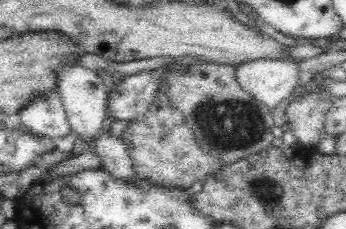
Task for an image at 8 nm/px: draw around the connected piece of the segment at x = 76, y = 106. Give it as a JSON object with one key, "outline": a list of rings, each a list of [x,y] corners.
{"outline":[[[66,65],[59,70],[58,93],[69,122],[69,128],[73,128],[74,134],[81,135],[88,141],[90,148],[86,152],[94,152],[92,140],[102,130],[102,118],[104,118],[104,105],[106,96],[107,80],[103,75],[84,68],[80,65]]]}

